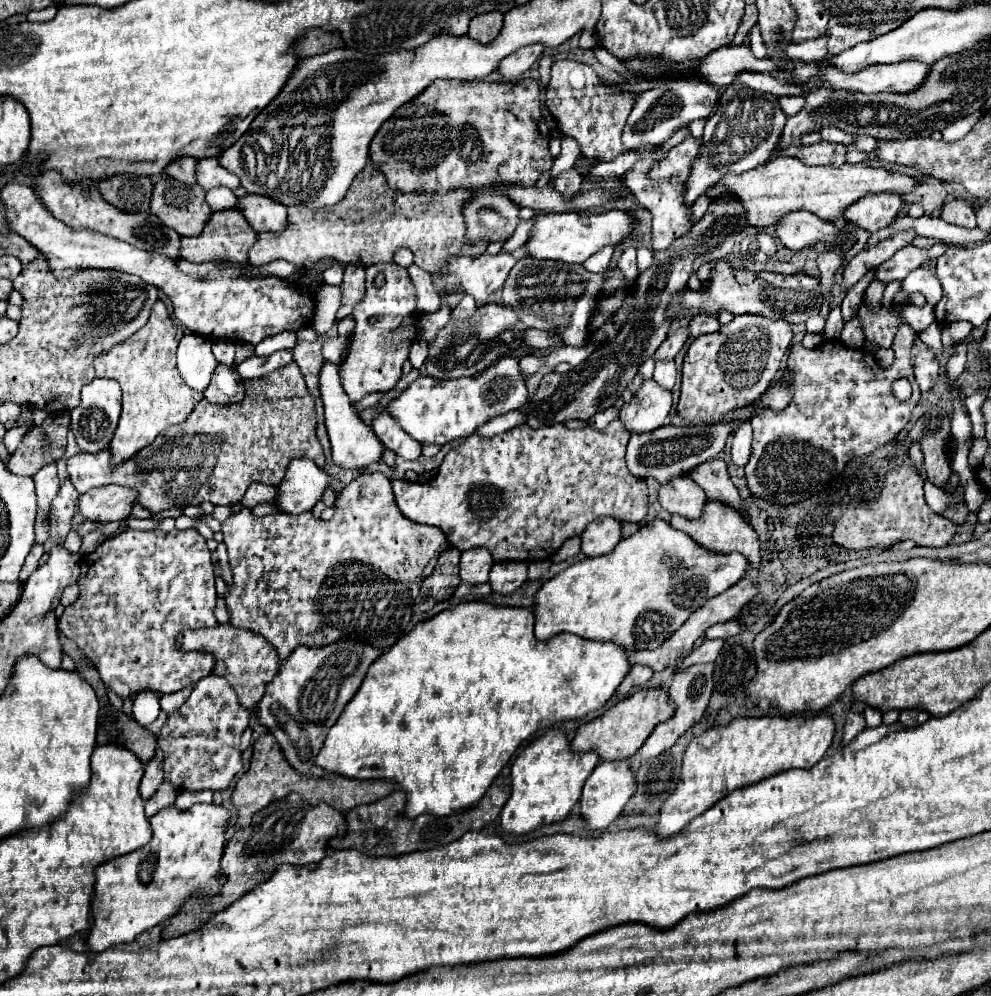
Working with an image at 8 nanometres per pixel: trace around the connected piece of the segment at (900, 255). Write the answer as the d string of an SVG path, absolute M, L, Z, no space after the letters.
M934 244L930 248L916 248L916 246L904 246L900 248L890 260L886 260L884 264L880 264L876 278L882 282L890 282L890 280L902 280L910 270L916 270L920 266L924 266L928 260L936 260L945 252L946 244Z

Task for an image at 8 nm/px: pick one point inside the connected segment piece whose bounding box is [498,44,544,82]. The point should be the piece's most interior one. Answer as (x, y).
(511, 67)

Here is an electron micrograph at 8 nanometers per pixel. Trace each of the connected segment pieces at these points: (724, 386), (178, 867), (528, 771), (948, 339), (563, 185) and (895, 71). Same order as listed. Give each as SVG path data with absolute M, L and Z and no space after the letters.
M752 314L734 316L734 320L718 332L696 338L682 364L682 390L676 406L678 416L682 420L722 418L760 400L780 370L790 340L792 330L786 320L770 320Z
M194 804L190 810L182 812L176 806L170 806L166 810L160 810L156 816L152 816L152 840L144 848L112 858L96 868L96 884L94 884L94 898L92 898L92 930L88 935L86 944L91 952L103 952L104 948L116 946L116 944L130 944L140 936L144 930L168 922L174 914L180 912L180 908L190 898L204 900L202 904L208 904L214 894L218 894L224 886L224 876L220 872L220 858L224 850L224 832L228 824L230 812L224 806L216 804Z
M550 730L528 744L510 768L512 794L502 808L500 826L506 834L528 834L540 826L562 822L574 804L580 800L584 780L596 768L598 756L594 752L572 754L568 738L562 730Z
M954 322L946 328L942 328L942 344L944 348L950 348L954 344L958 344L960 340L964 340L972 330L972 324L970 322Z
M574 168L564 172L564 174L560 174L556 178L556 190L560 190L560 194L568 196L568 198L580 194L582 192L582 176Z
M918 60L898 62L898 64L874 64L872 68L862 68L860 72L840 72L840 68L832 68L820 62L820 76L830 88L840 88L848 92L910 92L922 84L928 74L926 64Z

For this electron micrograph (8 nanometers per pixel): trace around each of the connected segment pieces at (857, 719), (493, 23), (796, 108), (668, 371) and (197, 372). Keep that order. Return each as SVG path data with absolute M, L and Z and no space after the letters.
M850 712L846 716L846 726L844 726L844 736L842 736L842 744L848 744L854 740L854 736L858 732L862 732L866 726L864 726L864 716L862 714L854 714Z
M488 12L488 14L474 16L474 18L470 20L468 36L472 36L474 40L486 44L486 42L490 42L494 36L498 36L500 28L502 28L502 14L500 14L500 12Z
M782 96L782 98L780 98L780 106L782 106L782 110L784 110L786 116L794 116L794 114L798 114L798 112L802 110L804 98L800 98L800 96L794 96L794 98Z
M674 359L661 360L656 363L656 370L654 370L654 382L658 382L662 388L672 390L674 382L676 382L676 366Z
M184 334L178 344L178 372L188 386L202 392L208 386L210 374L218 366L212 350L210 340L196 334Z

